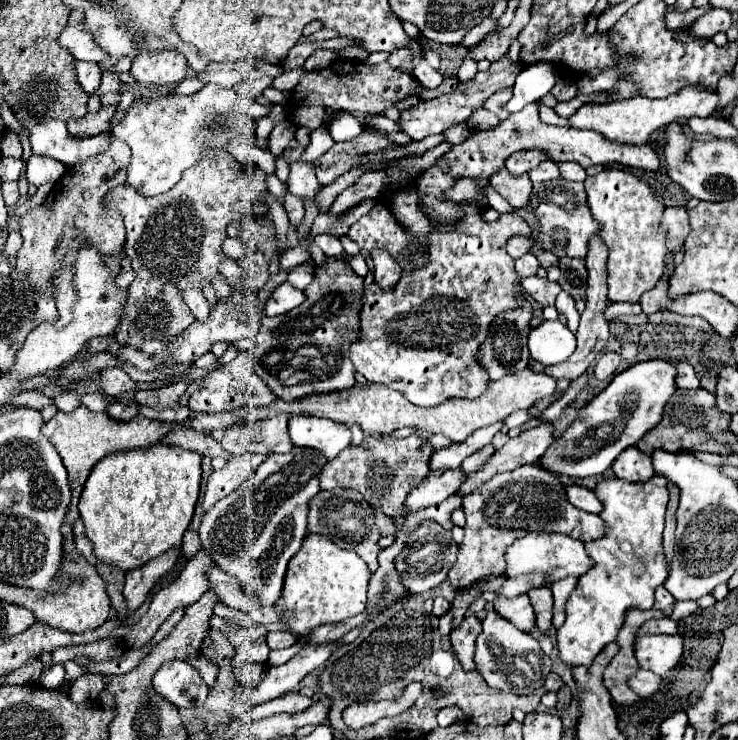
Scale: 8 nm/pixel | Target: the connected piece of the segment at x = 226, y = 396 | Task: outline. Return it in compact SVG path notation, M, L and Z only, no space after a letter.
M243 350L243 352L237 352L237 358L231 360L229 364L217 366L207 372L205 384L191 394L189 408L195 412L231 412L241 406L249 406L249 408L271 406L277 400L279 398L267 388L267 384L263 384L263 380L259 380L259 376L255 376L251 350Z

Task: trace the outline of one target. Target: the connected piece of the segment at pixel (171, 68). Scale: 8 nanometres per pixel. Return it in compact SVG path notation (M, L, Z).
M163 50L155 54L139 54L133 58L131 76L141 84L177 84L185 78L187 60L175 50Z

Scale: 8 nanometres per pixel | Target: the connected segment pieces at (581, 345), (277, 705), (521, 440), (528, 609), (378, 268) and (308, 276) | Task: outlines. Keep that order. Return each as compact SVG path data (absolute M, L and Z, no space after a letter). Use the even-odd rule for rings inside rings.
M595 238L591 240L591 246L589 246L589 254L585 258L585 264L587 272L589 272L589 278L587 278L587 306L581 314L581 324L579 324L579 330L577 330L577 348L575 352L569 356L569 360L565 360L563 364L553 364L553 366L547 366L545 372L555 378L555 380L575 380L579 378L583 372L587 372L587 368L593 364L593 360L597 358L597 352L601 352L609 340L609 322L605 318L605 308L609 304L609 298L607 298L607 246Z
M291 692L285 696L279 696L275 700L263 702L259 706L255 706L251 710L251 720L261 720L265 716L271 714L279 714L279 712L287 712L287 714L295 714L295 712L303 712L307 706L311 706L313 700L307 696L301 696L299 692Z
M541 424L539 428L527 430L517 438L511 438L505 446L501 446L491 460L485 464L483 470L477 470L469 476L469 480L461 486L459 494L471 494L475 488L479 488L483 482L491 480L499 472L515 470L523 464L533 464L537 458L551 446L551 424Z
M517 596L513 600L499 598L499 600L495 600L493 608L495 608L495 612L499 616L509 620L521 632L533 634L533 630L535 630L535 614L533 614L533 606L531 606L527 596Z
M373 252L371 254L375 260L375 282L383 288L383 290L391 290L395 288L395 284L399 282L401 276L401 268L395 262L393 256L387 256L387 252Z
M299 264L295 266L291 272L289 272L289 282L295 286L295 288L305 288L311 280L315 278L315 266L305 266L305 264Z

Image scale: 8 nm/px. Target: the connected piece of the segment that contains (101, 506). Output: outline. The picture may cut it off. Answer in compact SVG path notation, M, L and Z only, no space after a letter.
M155 444L147 450L117 452L97 462L85 482L79 500L79 514L85 524L87 538L93 542L95 556L99 556L99 560L105 560L107 564L119 566L121 570L133 570L171 548L181 548L183 532L189 528L197 504L199 482L201 456L179 446Z

